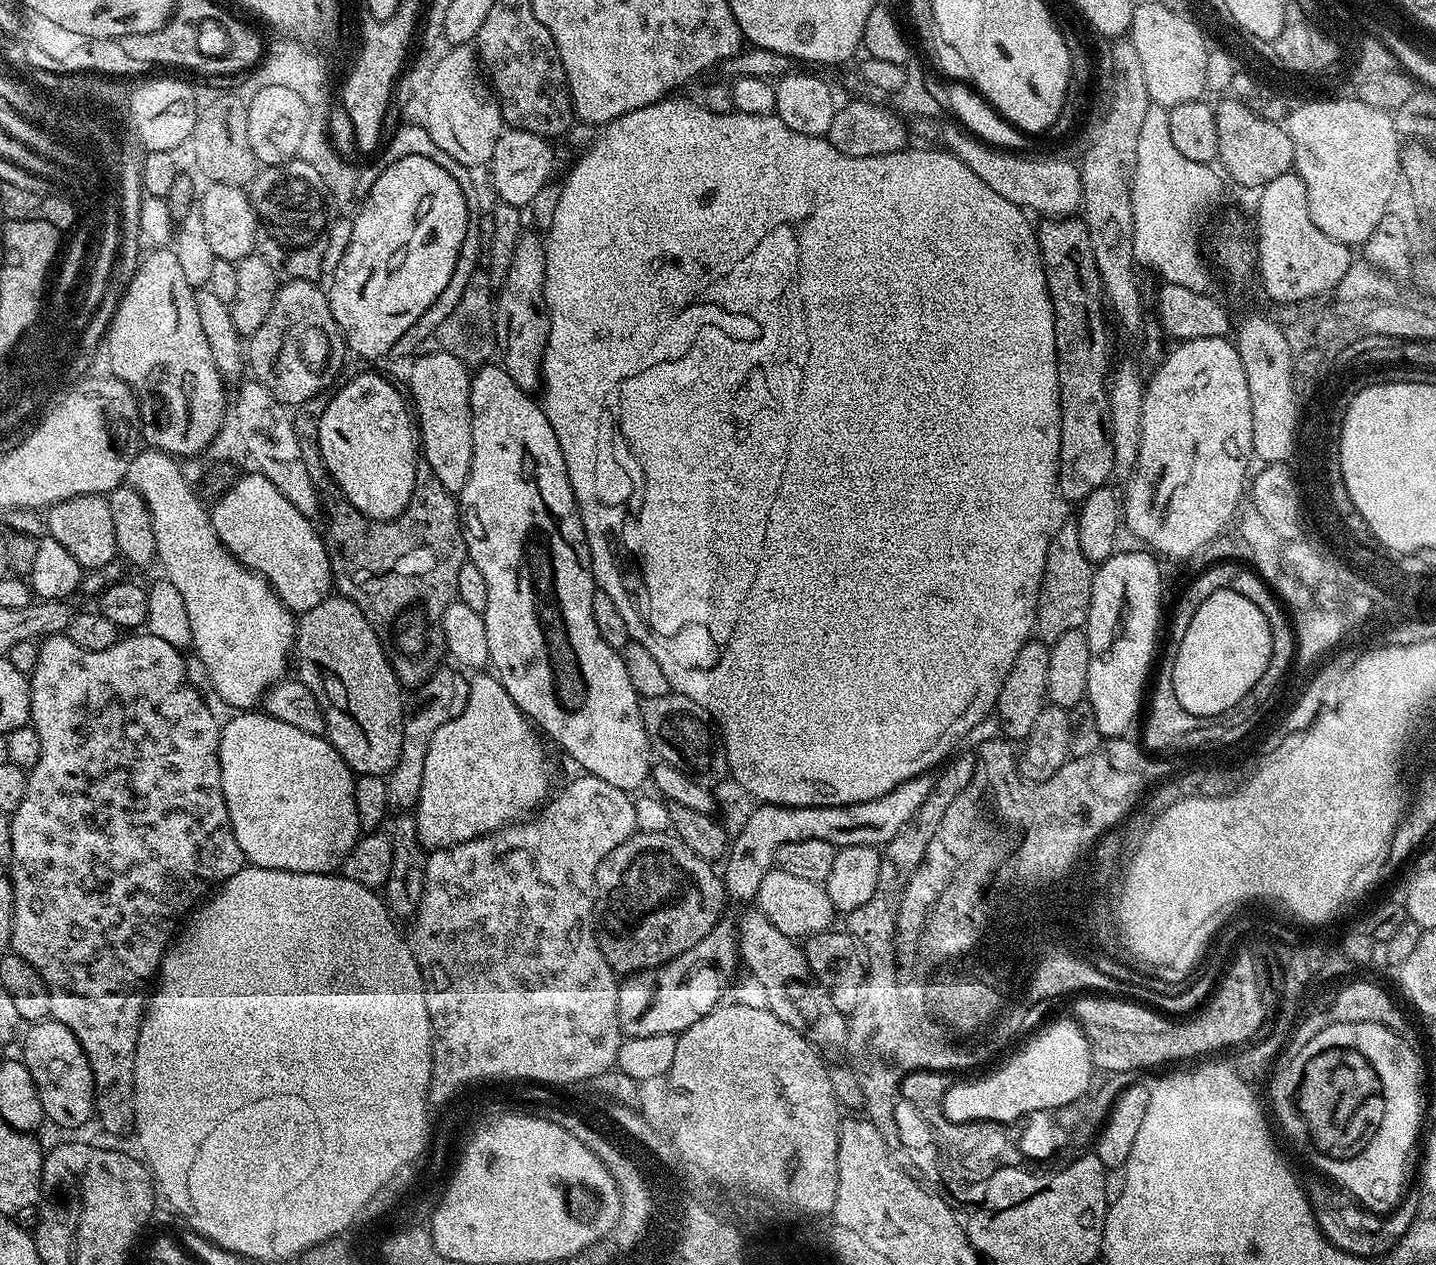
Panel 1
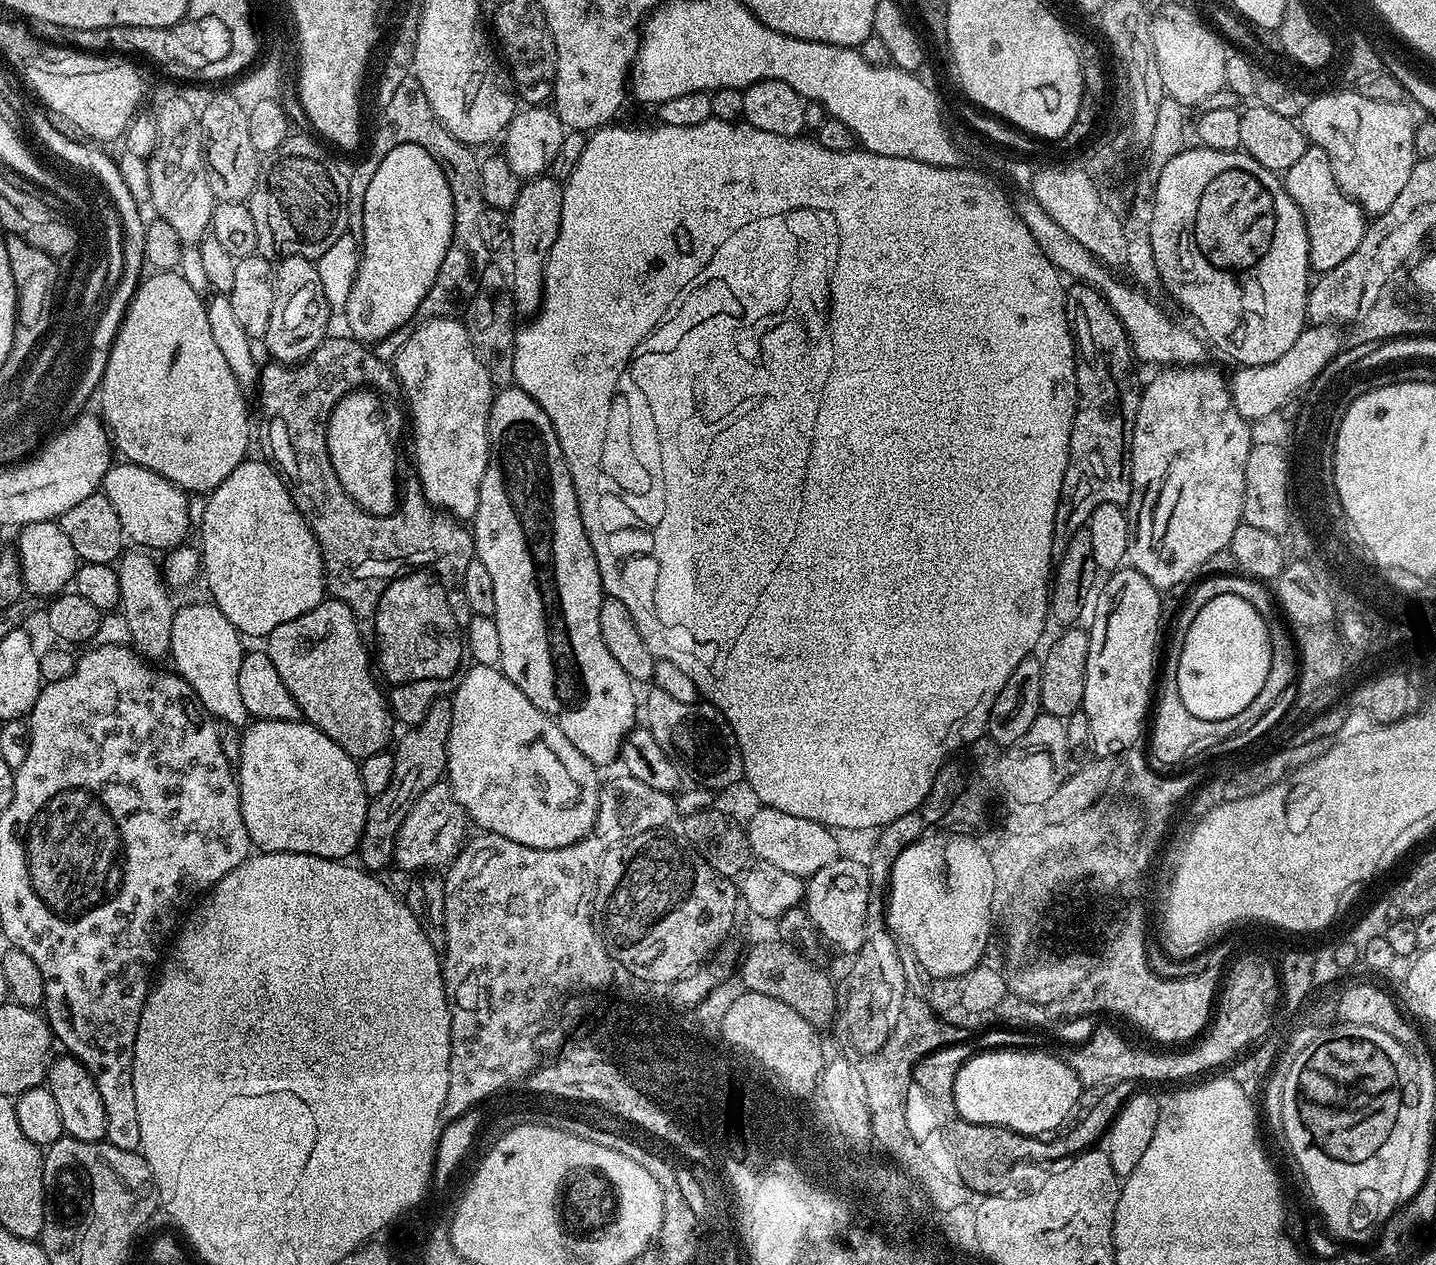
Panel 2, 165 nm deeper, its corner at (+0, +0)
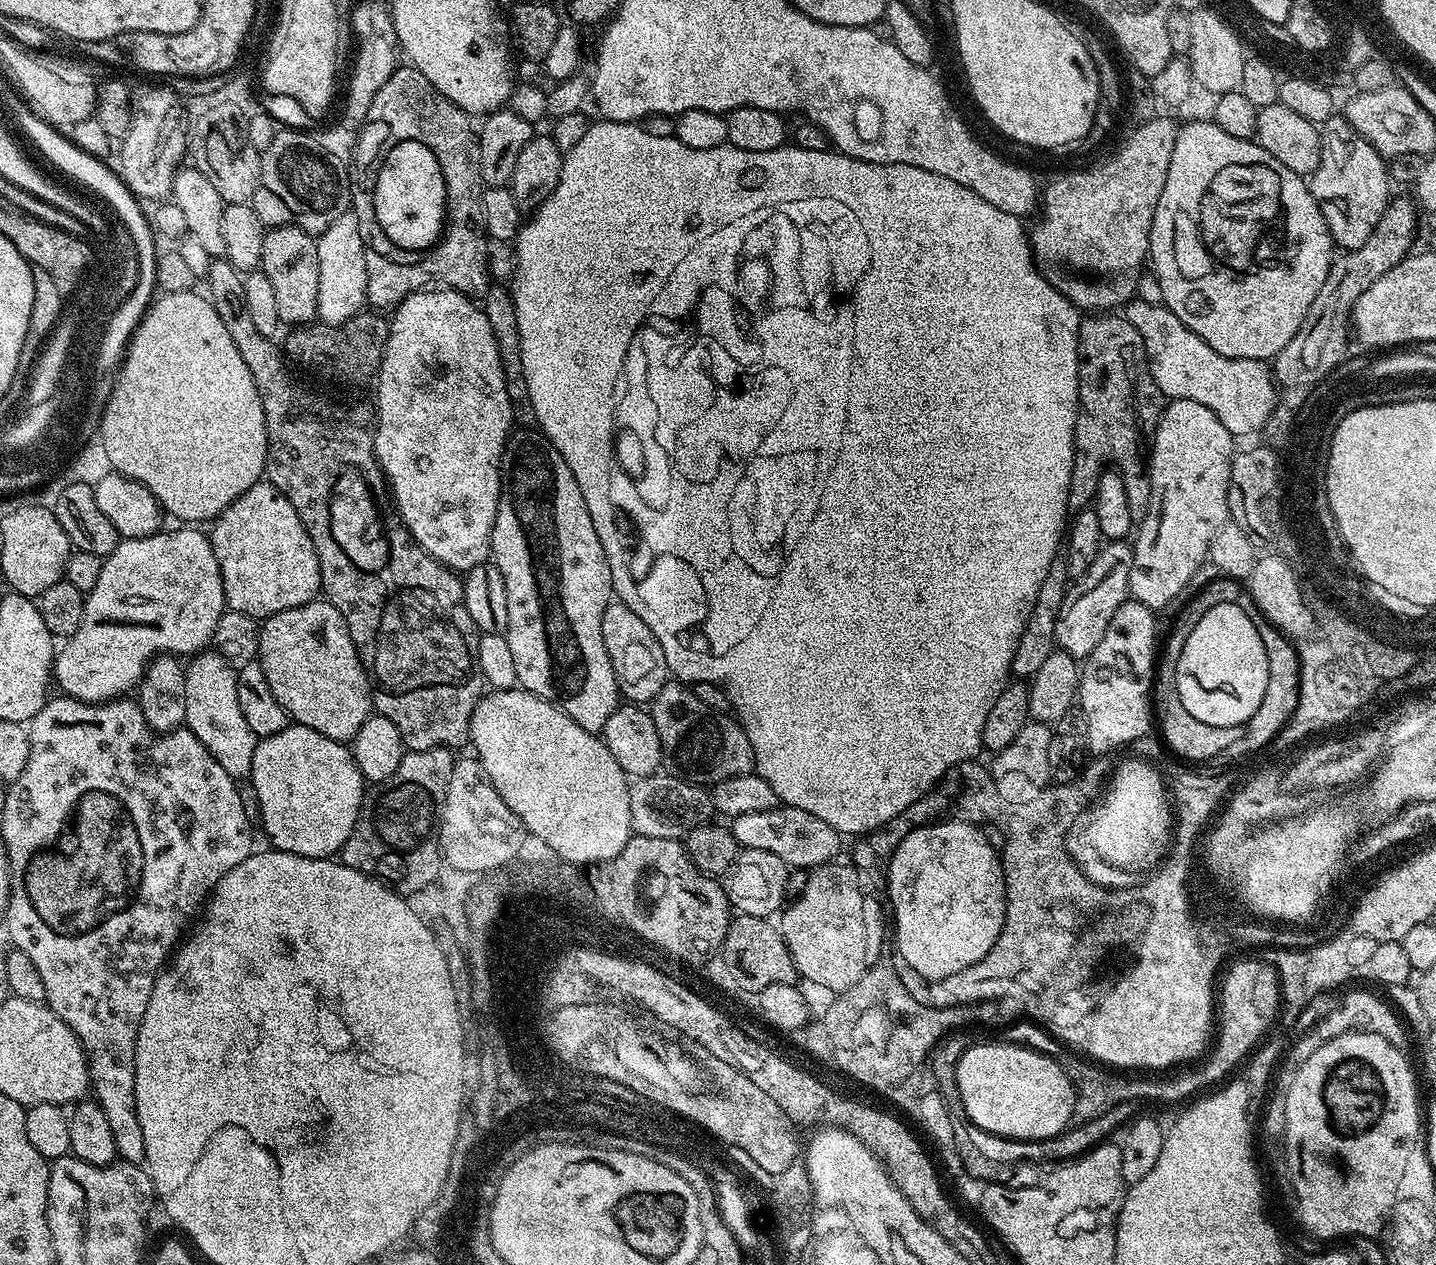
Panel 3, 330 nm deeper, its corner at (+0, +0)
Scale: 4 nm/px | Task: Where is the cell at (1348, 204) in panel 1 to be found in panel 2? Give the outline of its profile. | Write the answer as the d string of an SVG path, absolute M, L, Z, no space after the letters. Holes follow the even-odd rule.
M1340 90L1335 95L1315 96L1315 104L1308 108L1308 113L1300 113L1298 123L1307 139L1322 150L1332 163L1334 178L1338 186L1353 202L1363 208L1369 217L1375 218L1383 214L1393 205L1394 198L1402 191L1402 186L1410 179L1411 171L1417 162L1414 150L1414 134L1418 123L1412 117L1407 103L1374 102L1374 98L1366 98L1358 90Z

